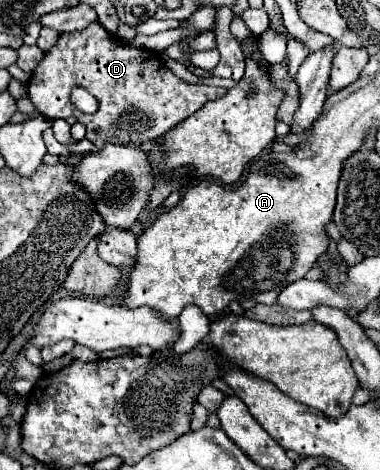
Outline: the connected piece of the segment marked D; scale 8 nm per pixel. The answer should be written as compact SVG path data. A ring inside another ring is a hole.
M97 22L89 24L83 32L63 32L57 44L45 52L45 58L31 72L27 90L31 102L47 120L75 116L81 124L85 124L87 140L91 140L97 148L103 148L105 142L141 146L157 140L169 128L203 108L205 102L227 92L225 88L179 80L167 68L159 52L133 48L103 30ZM75 86L87 88L87 92L97 98L99 110L95 114L83 114L73 106L71 88Z

